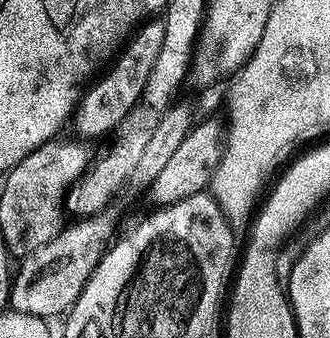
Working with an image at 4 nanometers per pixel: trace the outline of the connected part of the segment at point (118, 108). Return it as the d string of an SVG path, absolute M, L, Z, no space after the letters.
M157 17L142 22L136 28L135 34L126 42L112 66L100 76L102 79L98 78L82 94L71 119L71 123L77 126L79 134L93 139L96 135L107 134L108 131L110 134L120 126L129 110L139 101L139 97L147 85L147 77L151 77L151 69L155 69L155 57L159 57L159 49L163 49L164 33L164 22Z

